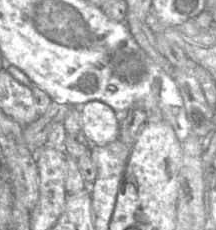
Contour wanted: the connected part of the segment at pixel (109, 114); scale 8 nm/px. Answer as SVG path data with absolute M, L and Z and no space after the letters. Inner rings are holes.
M89 101L80 107L81 130L91 144L105 146L119 137L117 112L101 101Z

